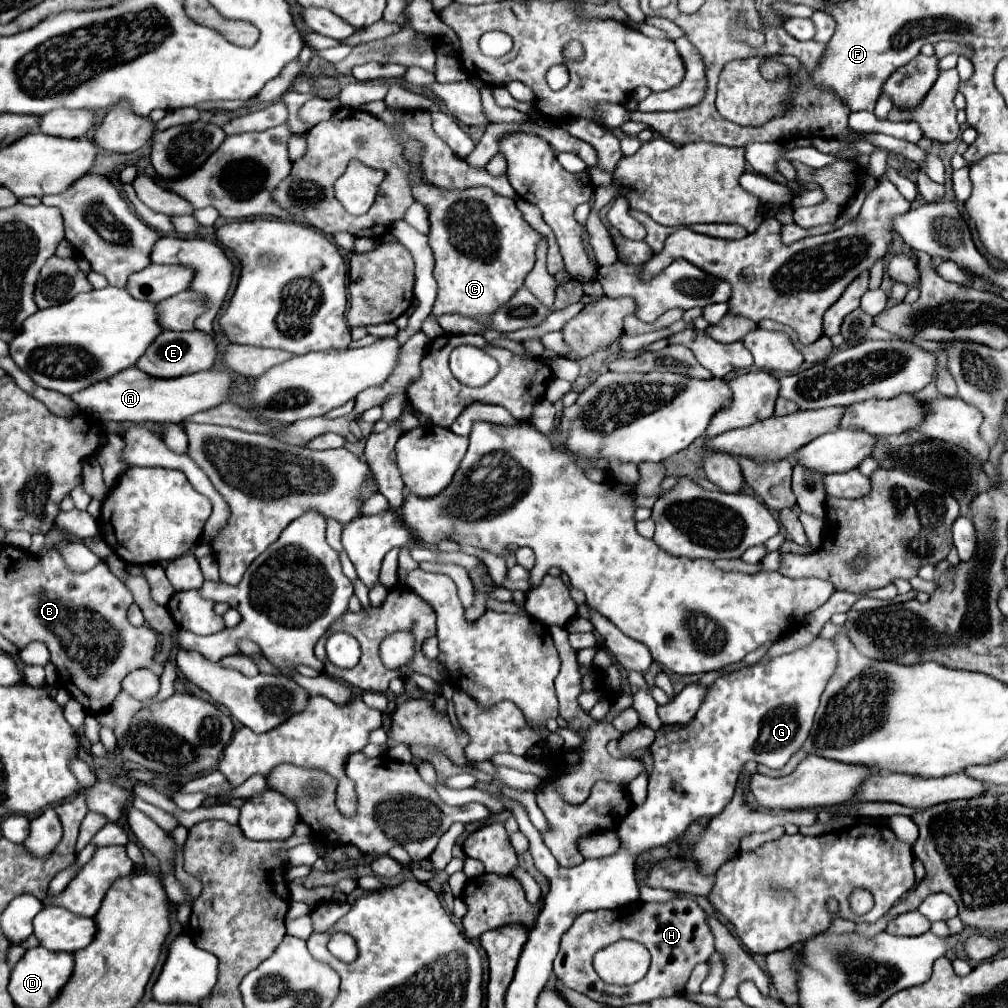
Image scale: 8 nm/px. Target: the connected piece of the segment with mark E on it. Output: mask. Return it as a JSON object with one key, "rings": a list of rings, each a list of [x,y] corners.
{"rings":[[[164,331],[150,343],[148,351],[138,359],[136,367],[148,375],[158,375],[158,379],[174,379],[174,375],[188,375],[196,371],[210,369],[216,359],[216,341],[212,335],[200,331]]]}

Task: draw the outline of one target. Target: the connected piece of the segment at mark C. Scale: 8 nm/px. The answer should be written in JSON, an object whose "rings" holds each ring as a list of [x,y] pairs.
{"rings":[[[398,139],[398,143],[404,147],[404,157],[410,165],[412,197],[416,203],[422,203],[428,209],[428,219],[430,219],[428,243],[434,253],[434,279],[438,283],[438,297],[436,297],[430,317],[438,319],[440,315],[446,315],[446,313],[458,313],[458,315],[478,319],[478,323],[488,325],[492,311],[498,311],[504,303],[508,303],[508,299],[512,299],[512,295],[524,285],[526,275],[534,267],[536,247],[542,235],[524,221],[514,199],[496,195],[490,187],[444,191],[444,189],[432,187],[432,183],[424,183],[424,179],[420,179],[418,175],[418,165],[420,165],[420,155],[422,155],[420,143],[416,143],[416,139]]]}

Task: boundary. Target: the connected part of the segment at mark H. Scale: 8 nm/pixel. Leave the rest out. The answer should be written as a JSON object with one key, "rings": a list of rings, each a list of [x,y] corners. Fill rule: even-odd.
{"rings":[[[678,895],[664,903],[632,903],[620,909],[588,911],[576,917],[572,927],[564,933],[558,957],[554,959],[554,975],[566,987],[580,991],[608,1007],[624,1007],[630,1003],[648,1003],[658,997],[682,995],[692,969],[698,963],[708,961],[714,953],[714,935],[706,919],[706,911],[696,903],[694,897],[688,895]],[[618,939],[638,941],[652,953],[650,973],[646,973],[640,983],[618,987],[604,983],[596,975],[592,967],[594,953]]]}

